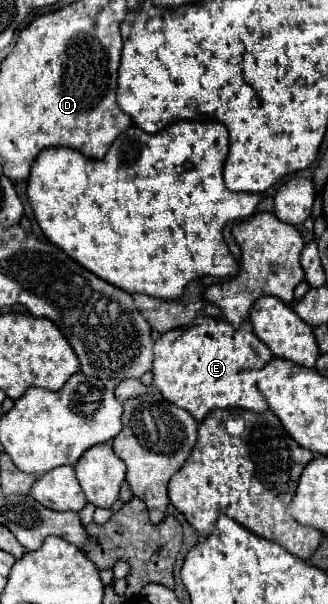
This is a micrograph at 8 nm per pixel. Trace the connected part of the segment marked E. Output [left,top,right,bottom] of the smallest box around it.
[153,316,273,422]

